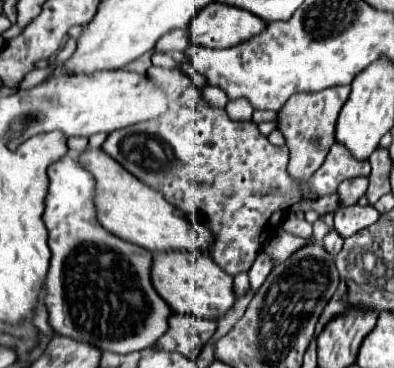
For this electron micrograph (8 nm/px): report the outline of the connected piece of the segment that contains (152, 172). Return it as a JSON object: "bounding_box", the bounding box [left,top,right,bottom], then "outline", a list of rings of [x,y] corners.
{"bounding_box":[102,66,370,276],"outline":[[[150,66],[148,78],[168,96],[168,110],[158,118],[112,132],[102,150],[138,180],[168,196],[168,202],[176,208],[194,218],[200,212],[214,232],[210,256],[230,276],[250,270],[262,244],[274,234],[286,210],[294,202],[300,202],[306,190],[326,196],[334,194],[340,182],[370,174],[368,160],[352,158],[346,146],[334,144],[326,162],[306,182],[308,188],[304,188],[304,182],[296,182],[288,174],[286,146],[272,146],[252,120],[234,122],[224,108],[208,106],[190,76],[176,68]]]}

